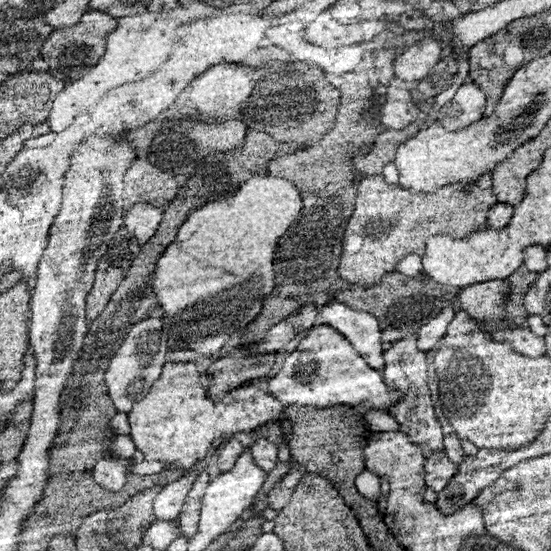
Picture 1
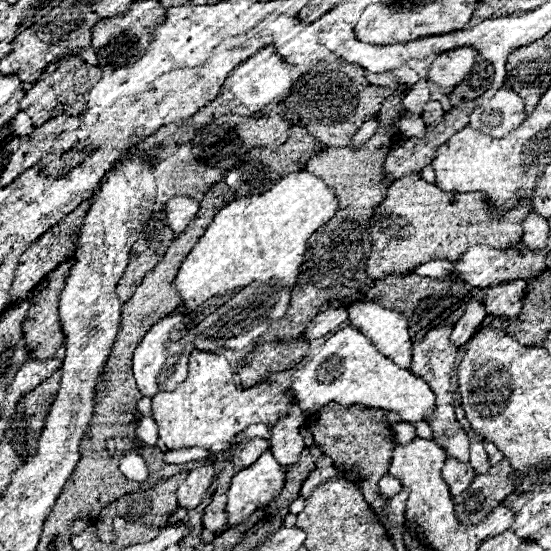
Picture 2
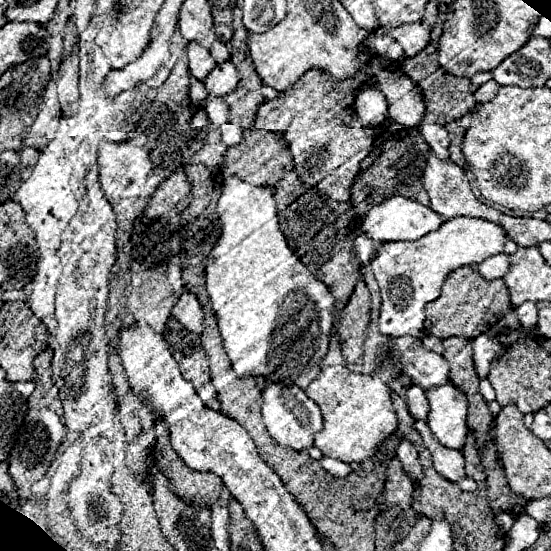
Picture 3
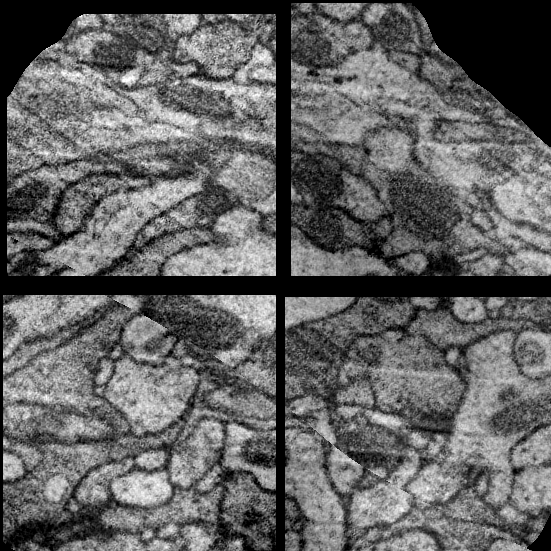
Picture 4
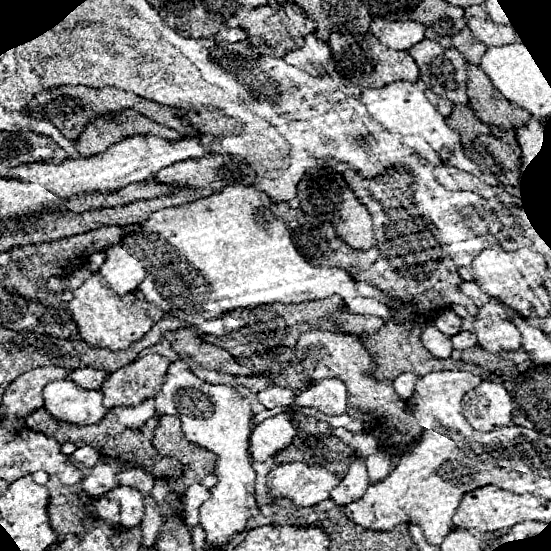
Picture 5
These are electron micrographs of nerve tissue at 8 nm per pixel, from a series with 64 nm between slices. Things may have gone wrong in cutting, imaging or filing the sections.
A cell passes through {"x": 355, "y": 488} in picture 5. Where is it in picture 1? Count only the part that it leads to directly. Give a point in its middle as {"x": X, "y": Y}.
{"x": 435, "y": 330}

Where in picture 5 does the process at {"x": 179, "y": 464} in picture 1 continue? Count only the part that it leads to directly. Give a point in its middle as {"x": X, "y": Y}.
{"x": 106, "y": 321}

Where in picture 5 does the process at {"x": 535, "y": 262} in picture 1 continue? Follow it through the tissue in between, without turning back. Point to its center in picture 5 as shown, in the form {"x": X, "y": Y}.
{"x": 457, "y": 455}

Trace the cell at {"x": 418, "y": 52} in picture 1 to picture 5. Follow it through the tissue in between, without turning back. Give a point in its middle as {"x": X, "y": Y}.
{"x": 496, "y": 336}

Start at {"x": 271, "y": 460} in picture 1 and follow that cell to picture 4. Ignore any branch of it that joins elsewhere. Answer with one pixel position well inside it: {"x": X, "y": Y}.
{"x": 189, "y": 461}

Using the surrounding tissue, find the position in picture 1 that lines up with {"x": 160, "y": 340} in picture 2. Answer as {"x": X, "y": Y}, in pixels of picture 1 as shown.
{"x": 131, "y": 351}

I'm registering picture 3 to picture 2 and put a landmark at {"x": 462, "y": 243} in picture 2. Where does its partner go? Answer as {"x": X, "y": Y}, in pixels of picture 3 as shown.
{"x": 344, "y": 107}

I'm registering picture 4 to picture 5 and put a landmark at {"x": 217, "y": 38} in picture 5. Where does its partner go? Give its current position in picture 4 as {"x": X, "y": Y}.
{"x": 165, "y": 79}

